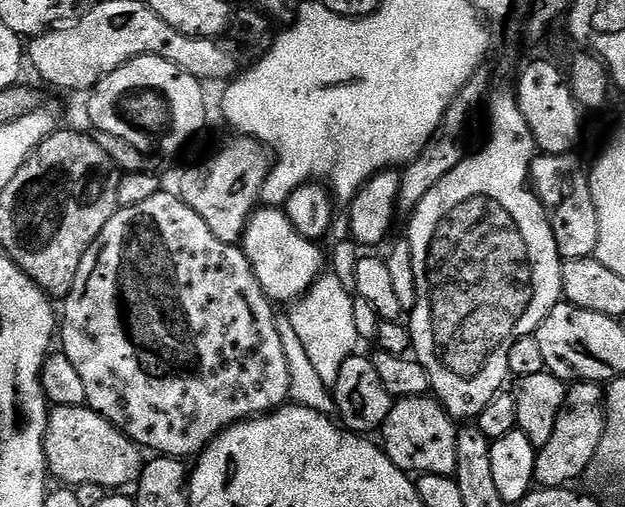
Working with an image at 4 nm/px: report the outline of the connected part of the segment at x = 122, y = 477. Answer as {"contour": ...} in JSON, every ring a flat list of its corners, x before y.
{"contour":[[88,405,54,407,48,417,46,439,42,444,49,474,62,482,59,484,71,488,100,485,107,489,126,489,129,483,130,486,137,484,144,466,143,452,138,444]]}

